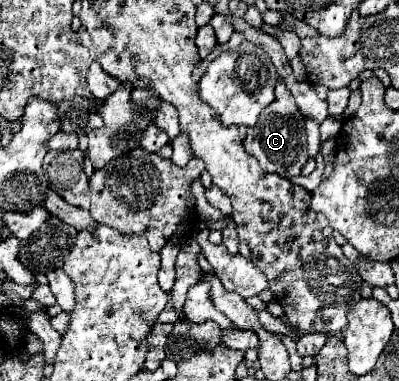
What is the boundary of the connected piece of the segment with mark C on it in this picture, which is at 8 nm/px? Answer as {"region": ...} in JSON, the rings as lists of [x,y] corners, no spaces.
{"region":[[[278,78],[274,102],[262,110],[258,124],[248,128],[244,148],[246,148],[248,154],[252,154],[260,162],[264,172],[278,172],[284,178],[294,178],[302,172],[302,168],[308,160],[304,116],[300,114],[296,102],[294,102],[294,96],[290,94],[290,90],[286,88],[282,78]]]}

